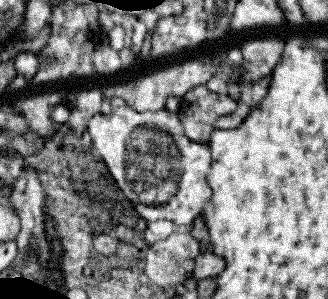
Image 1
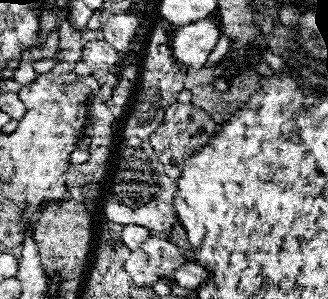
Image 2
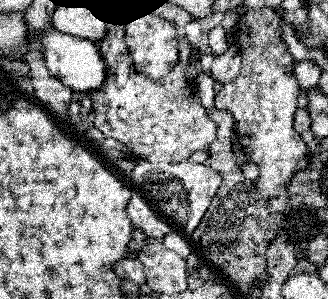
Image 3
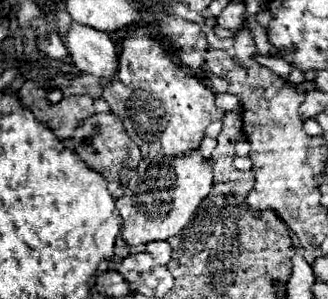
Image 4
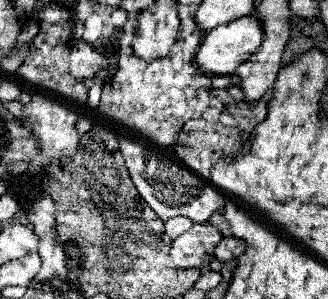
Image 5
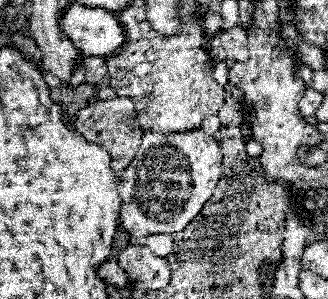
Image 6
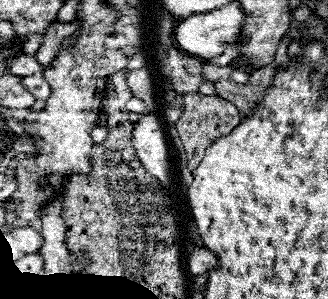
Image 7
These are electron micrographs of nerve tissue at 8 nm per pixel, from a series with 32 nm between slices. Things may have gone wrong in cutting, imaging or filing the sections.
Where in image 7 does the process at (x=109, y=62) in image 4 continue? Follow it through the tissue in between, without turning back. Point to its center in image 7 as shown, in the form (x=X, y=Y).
(x=207, y=34)

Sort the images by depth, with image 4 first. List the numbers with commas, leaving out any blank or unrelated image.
4, 2, 7, 6, 5, 3, 1

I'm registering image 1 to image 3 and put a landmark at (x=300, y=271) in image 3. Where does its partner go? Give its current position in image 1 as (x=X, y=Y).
(x=0, y=206)

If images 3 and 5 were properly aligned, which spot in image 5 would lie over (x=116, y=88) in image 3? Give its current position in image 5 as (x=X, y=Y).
(x=182, y=68)

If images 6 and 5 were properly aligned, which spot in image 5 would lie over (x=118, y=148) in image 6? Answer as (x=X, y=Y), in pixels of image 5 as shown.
(x=202, y=164)

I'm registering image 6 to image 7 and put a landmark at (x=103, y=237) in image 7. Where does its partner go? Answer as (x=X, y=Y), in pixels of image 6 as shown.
(x=252, y=250)

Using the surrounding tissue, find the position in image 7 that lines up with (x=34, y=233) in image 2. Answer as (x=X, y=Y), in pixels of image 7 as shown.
(x=58, y=211)

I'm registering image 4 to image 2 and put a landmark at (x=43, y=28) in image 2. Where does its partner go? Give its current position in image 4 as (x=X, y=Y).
(x=273, y=27)

